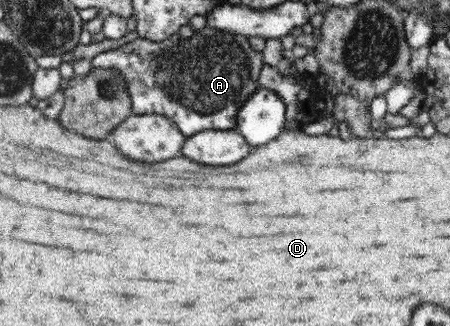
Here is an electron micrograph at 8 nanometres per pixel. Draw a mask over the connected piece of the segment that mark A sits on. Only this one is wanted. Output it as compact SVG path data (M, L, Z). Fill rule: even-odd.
M184 25L174 35L159 42L138 37L119 48L101 52L91 59L91 64L96 69L120 72L132 100L132 113L163 115L171 119L184 136L190 137L198 131L235 129L238 108L260 87L258 78L263 57L261 52L252 50L248 37L232 35L208 25L200 30Z

